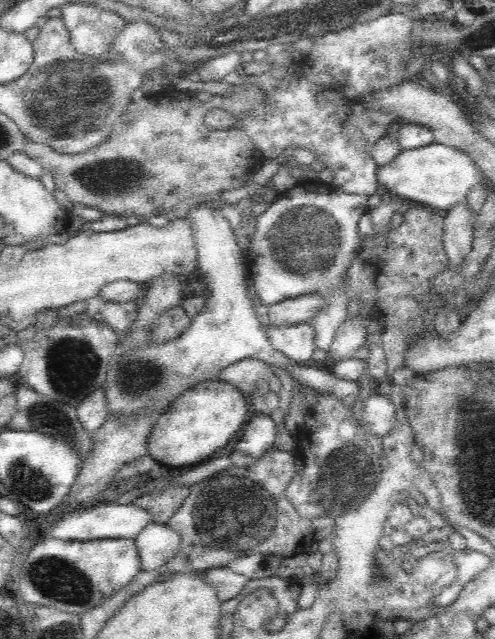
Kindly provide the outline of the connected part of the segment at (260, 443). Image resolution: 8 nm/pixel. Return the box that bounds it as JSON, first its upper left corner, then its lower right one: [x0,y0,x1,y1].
[235,413,276,459]

